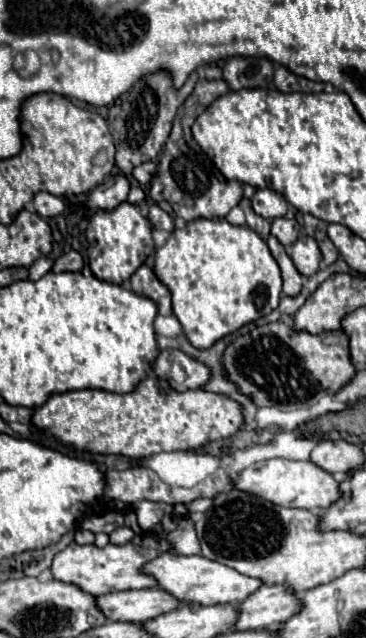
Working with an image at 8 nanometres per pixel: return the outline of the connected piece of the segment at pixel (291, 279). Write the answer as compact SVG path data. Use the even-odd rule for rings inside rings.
M274 236L268 238L268 246L270 246L272 256L276 258L276 262L280 266L280 272L282 272L282 292L286 296L296 296L300 292L300 288L302 288L302 276L298 274L296 266L292 264L290 256L286 254L284 246Z

